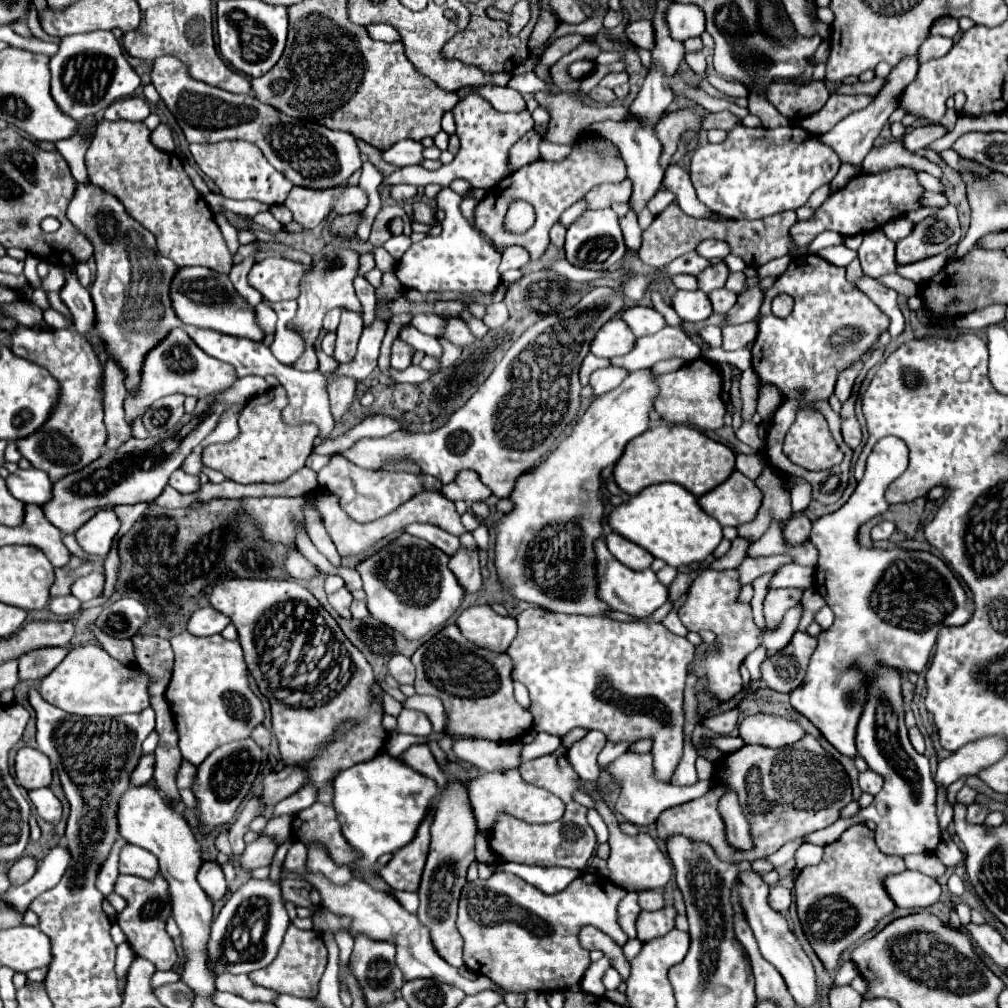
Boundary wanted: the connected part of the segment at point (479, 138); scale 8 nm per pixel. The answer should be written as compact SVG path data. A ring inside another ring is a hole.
M470 94L464 100L460 100L452 108L454 120L456 120L456 136L460 138L460 150L454 156L454 160L448 166L438 168L436 172L430 172L422 166L406 166L392 172L384 182L386 184L414 184L414 186L426 186L430 182L440 186L450 186L456 178L468 180L474 188L488 190L496 186L502 178L510 174L508 166L508 154L516 140L520 140L528 130L532 130L534 120L530 112L518 112L518 114L502 114L494 110L484 98Z

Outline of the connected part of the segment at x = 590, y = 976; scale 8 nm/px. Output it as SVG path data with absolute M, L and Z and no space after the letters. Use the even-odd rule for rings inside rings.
M602 958L598 962L592 962L590 968L586 970L584 978L582 978L582 990L596 994L596 996L604 996L604 992L600 992L600 978L604 976L604 972L610 968L608 958Z

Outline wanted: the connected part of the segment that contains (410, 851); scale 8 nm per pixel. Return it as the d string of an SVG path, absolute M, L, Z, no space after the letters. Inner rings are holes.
M432 816L422 822L422 826L416 832L416 838L406 848L400 848L398 852L394 852L394 858L380 870L380 876L390 888L418 892L422 870L428 856L430 820Z

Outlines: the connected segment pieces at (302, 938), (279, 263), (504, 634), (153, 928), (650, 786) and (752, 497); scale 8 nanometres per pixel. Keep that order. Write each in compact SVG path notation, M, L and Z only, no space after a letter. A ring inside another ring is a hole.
M288 926L284 942L282 942L280 952L274 958L274 962L268 968L262 968L262 970L248 974L248 978L254 984L270 988L280 994L286 992L286 994L294 994L300 998L314 998L318 994L318 982L324 974L326 962L328 962L328 952L326 952L326 946L324 946L320 934L298 930L296 926Z
M268 256L254 264L248 274L248 282L270 302L296 300L300 294L300 280L310 272L310 268L310 264L282 256Z
M472 606L464 610L456 626L472 644L494 652L506 652L516 638L516 618L500 616L490 606Z
M158 874L154 880L142 880L138 876L120 876L114 892L126 900L126 908L116 916L118 926L126 934L130 948L136 958L146 958L156 964L158 970L172 970L176 964L176 946L166 932L166 918L170 916L170 894L168 882Z
M622 754L610 764L610 772L622 780L622 790L616 802L618 814L636 826L650 826L658 820L660 812L678 804L702 797L713 786L712 780L699 780L690 787L681 787L658 781L654 774L652 754Z
M738 470L720 486L698 498L700 506L722 526L740 526L758 514L762 506L762 490Z

